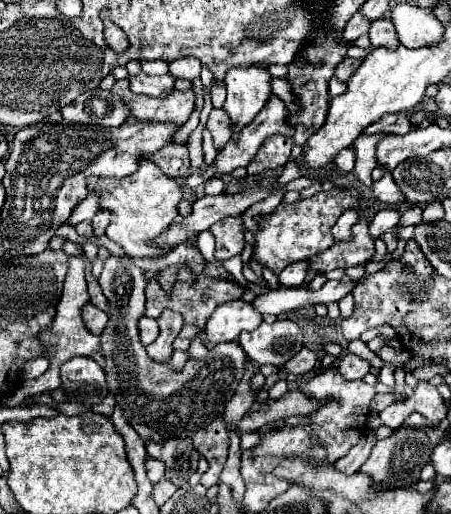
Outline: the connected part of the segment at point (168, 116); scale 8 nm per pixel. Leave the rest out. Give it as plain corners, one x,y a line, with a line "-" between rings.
127,79
115,81
113,89
115,95
123,97
123,101
127,101
127,105
131,105
131,117
141,119
141,121
159,121
153,117
161,117
163,123
171,121
175,125
183,125
191,111
195,109
195,91
177,91
171,89
159,97
147,97
147,95
135,95
131,93

